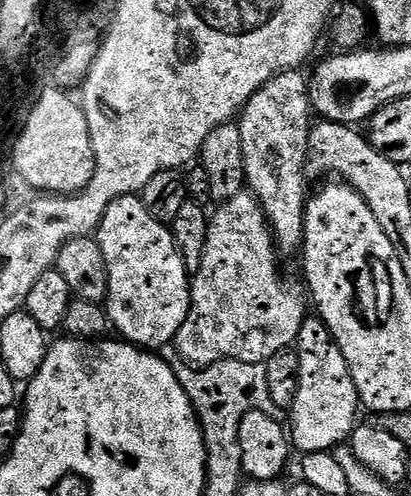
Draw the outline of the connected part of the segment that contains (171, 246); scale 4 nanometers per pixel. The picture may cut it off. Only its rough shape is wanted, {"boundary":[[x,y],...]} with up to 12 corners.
{"boundary":[[117,198],[96,240],[109,325],[143,348],[175,341],[191,271],[174,231]]}

